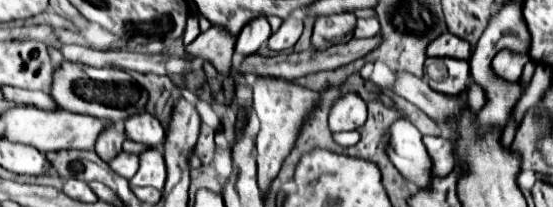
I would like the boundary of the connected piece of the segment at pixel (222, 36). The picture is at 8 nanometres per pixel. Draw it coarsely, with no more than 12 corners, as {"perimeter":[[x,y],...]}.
{"perimeter":[[211,25],[193,43],[189,55],[211,61],[225,77],[227,103],[235,35]]}

